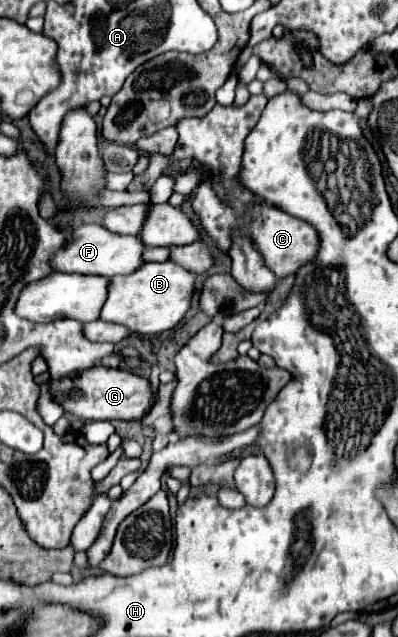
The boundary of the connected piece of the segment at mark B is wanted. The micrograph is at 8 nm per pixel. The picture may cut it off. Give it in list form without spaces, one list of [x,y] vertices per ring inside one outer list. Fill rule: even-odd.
[[[172,261],[144,263],[140,269],[136,269],[136,273],[110,279],[108,299],[100,311],[100,319],[124,325],[132,333],[142,333],[142,335],[168,331],[176,327],[190,309],[194,281],[196,281],[194,273],[180,269],[180,265]]]

